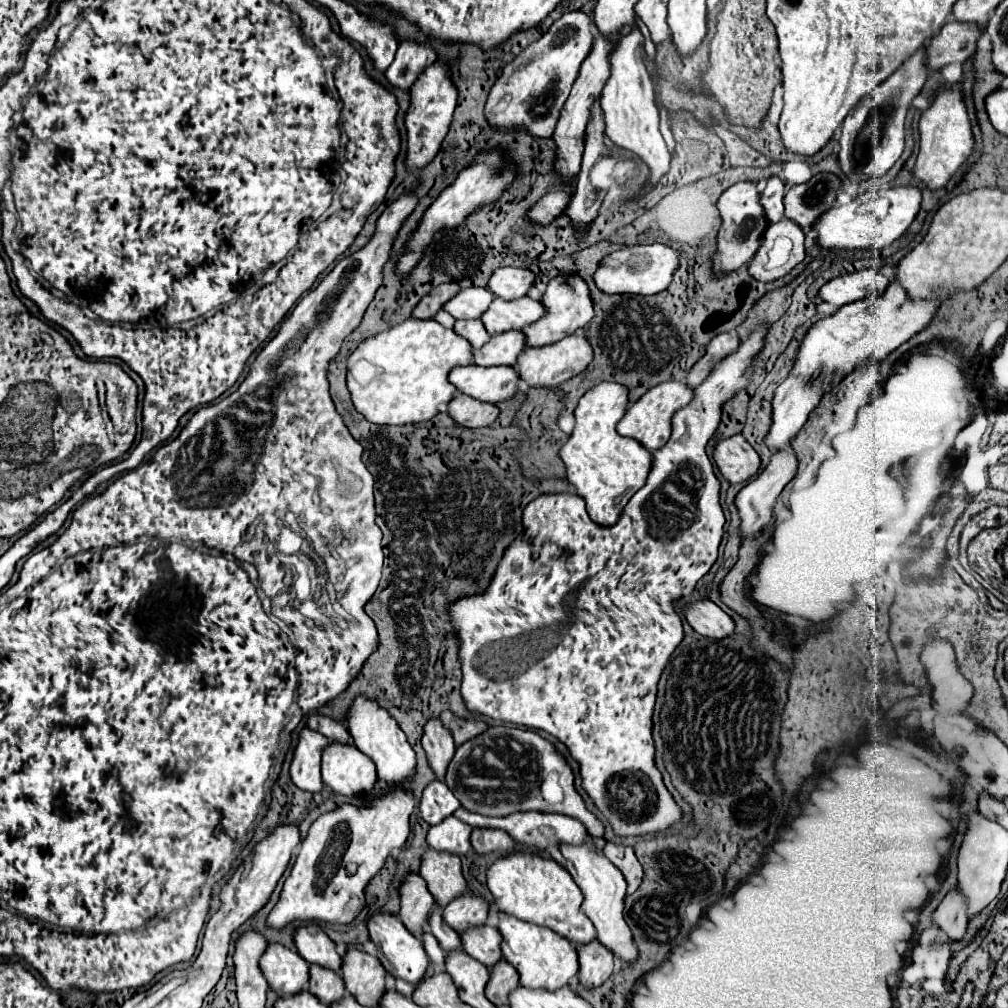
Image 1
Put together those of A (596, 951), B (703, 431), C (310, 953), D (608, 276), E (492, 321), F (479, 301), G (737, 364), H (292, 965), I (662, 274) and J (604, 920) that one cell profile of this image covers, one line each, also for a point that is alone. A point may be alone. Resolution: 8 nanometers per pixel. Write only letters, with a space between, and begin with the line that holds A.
A
B G
C
D I
E
F
H
J

